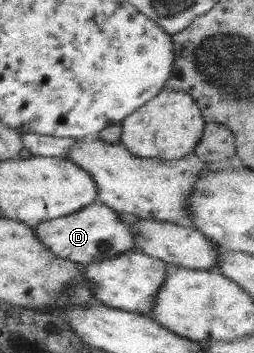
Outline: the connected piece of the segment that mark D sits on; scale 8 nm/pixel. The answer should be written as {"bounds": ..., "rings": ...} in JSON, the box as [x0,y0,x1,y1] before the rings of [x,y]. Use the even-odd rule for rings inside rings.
{"bounds":[36,201,136,264],"rings":[[[99,201],[75,214],[41,222],[36,228],[36,235],[50,247],[50,250],[61,259],[71,259],[75,263],[88,264],[114,258],[126,251],[135,250],[136,232],[129,224],[119,219],[119,212]]]}

